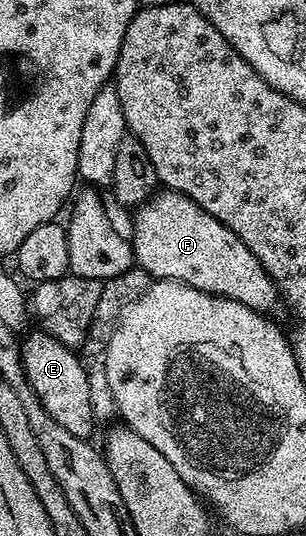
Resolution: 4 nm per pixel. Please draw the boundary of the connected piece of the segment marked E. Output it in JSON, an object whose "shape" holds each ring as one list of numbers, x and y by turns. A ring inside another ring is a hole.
{"shape":[[29,332,25,333,26,340,24,336,21,341,22,365,32,390,36,390,36,394,42,400,44,410,48,410,50,417,60,422,64,430,76,434,76,438,84,440,93,437,96,419,89,398,87,365,78,361,79,353,75,349,64,346,46,332]]}

